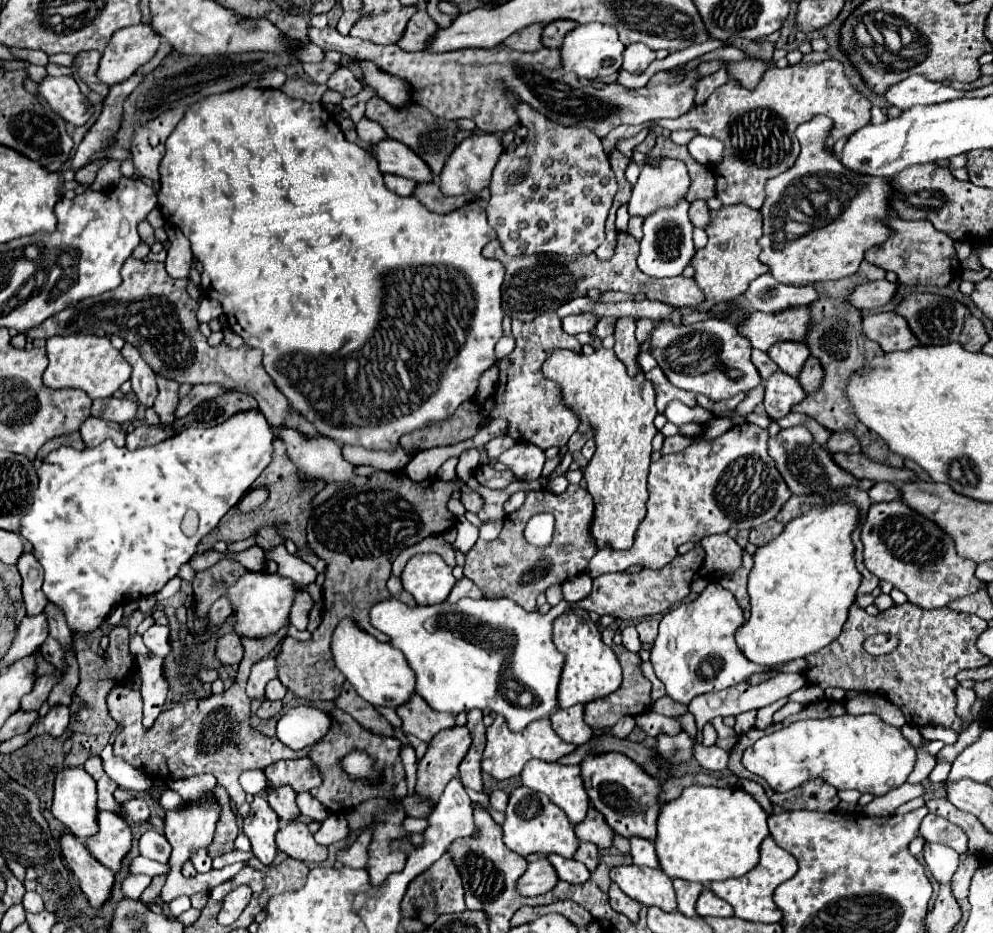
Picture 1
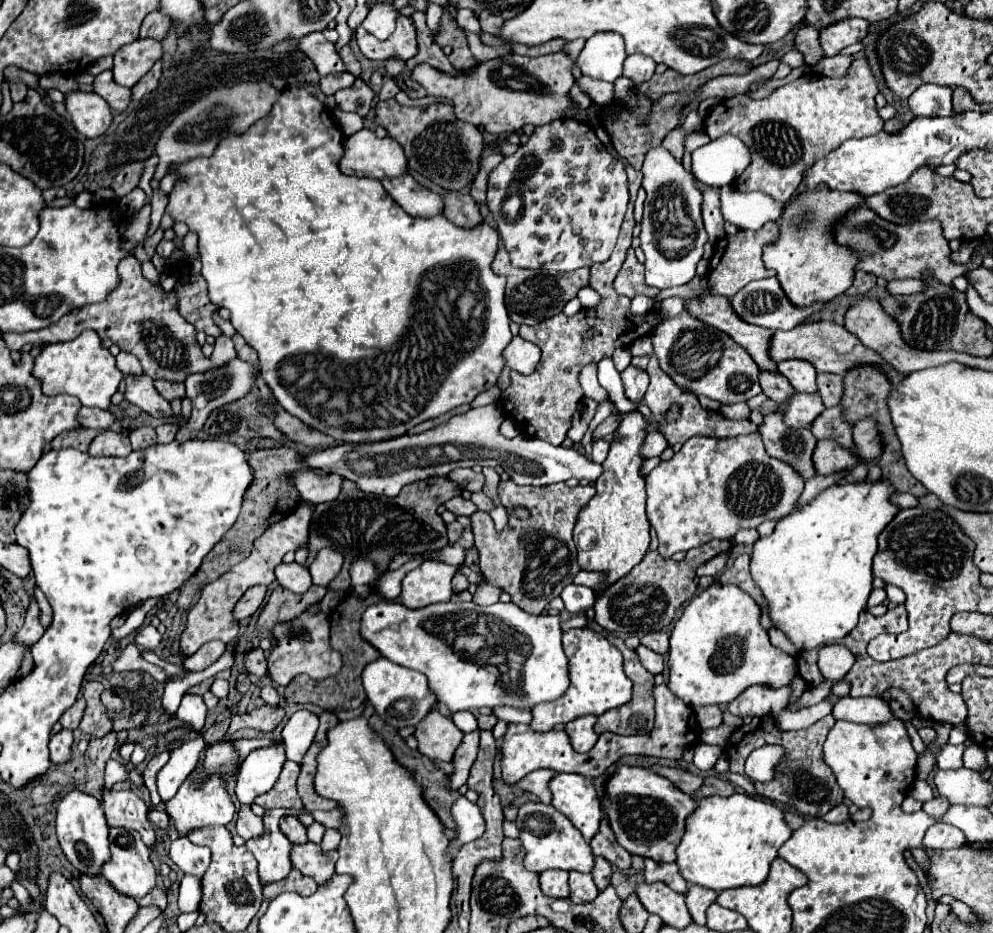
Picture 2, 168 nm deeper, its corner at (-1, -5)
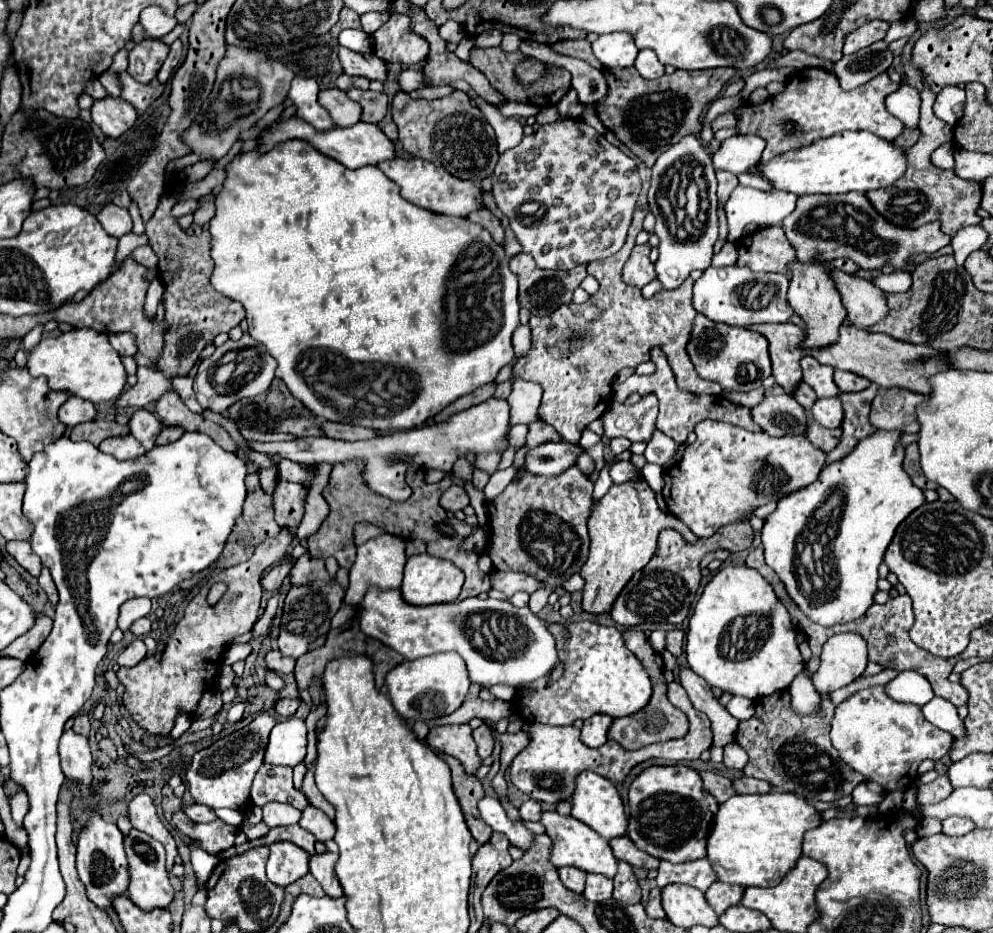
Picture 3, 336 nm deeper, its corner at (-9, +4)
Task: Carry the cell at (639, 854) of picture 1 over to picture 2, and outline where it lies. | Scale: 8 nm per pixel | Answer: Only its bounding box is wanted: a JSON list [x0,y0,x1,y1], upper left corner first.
[644,860,688,894]

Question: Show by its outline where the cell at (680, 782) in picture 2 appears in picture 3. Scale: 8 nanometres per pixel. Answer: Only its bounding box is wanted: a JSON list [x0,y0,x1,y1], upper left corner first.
[700,771,734,803]

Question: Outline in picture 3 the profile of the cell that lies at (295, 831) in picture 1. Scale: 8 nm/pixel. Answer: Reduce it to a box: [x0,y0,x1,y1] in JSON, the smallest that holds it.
[310,851,342,897]

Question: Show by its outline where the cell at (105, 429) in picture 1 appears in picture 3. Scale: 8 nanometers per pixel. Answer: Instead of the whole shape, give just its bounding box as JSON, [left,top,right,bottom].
[98,435,146,459]

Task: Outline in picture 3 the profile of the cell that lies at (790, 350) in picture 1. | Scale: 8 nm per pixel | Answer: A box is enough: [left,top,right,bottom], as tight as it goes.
[800,355,840,397]

